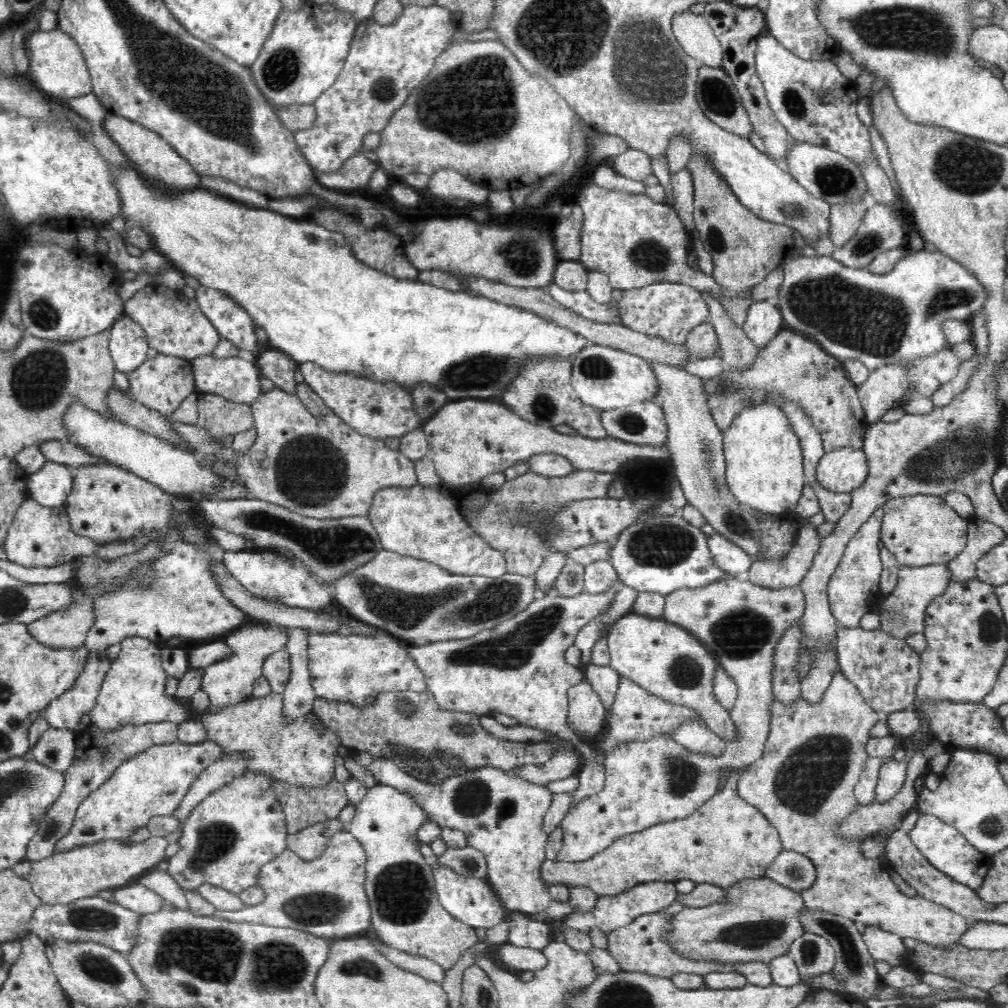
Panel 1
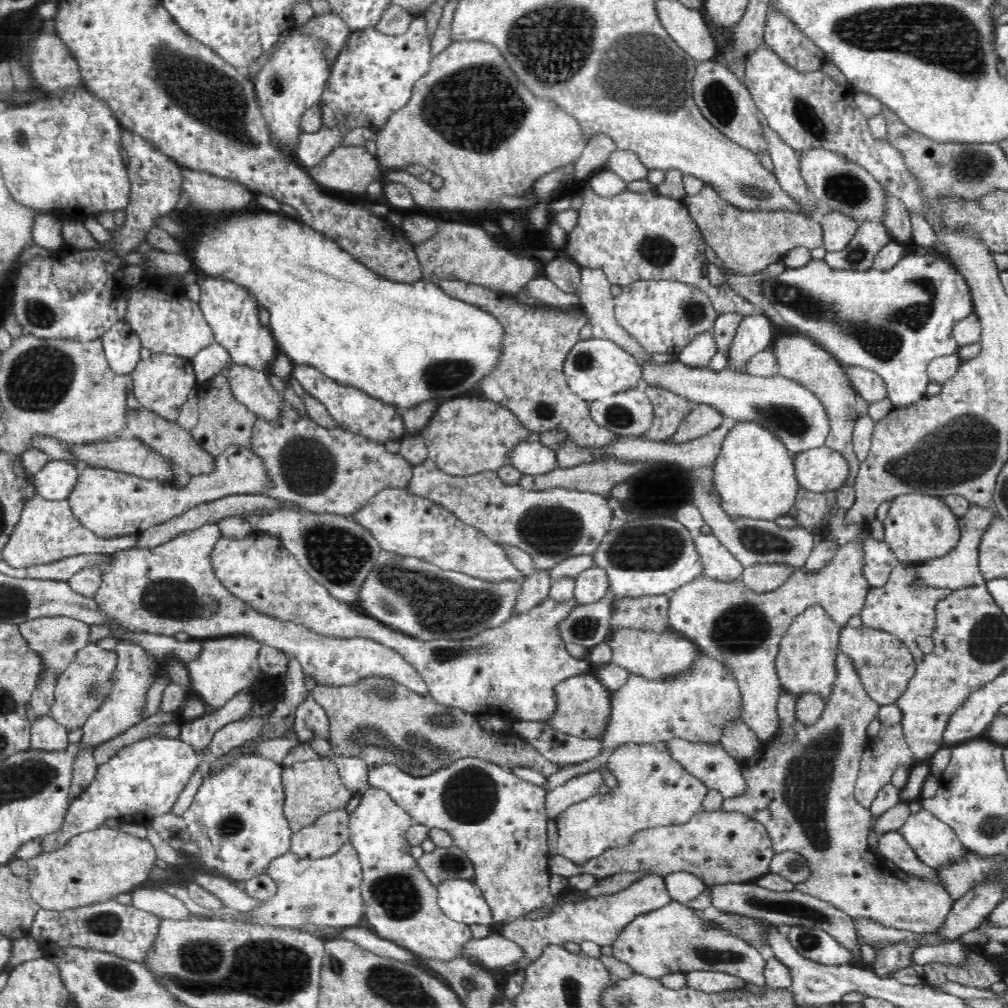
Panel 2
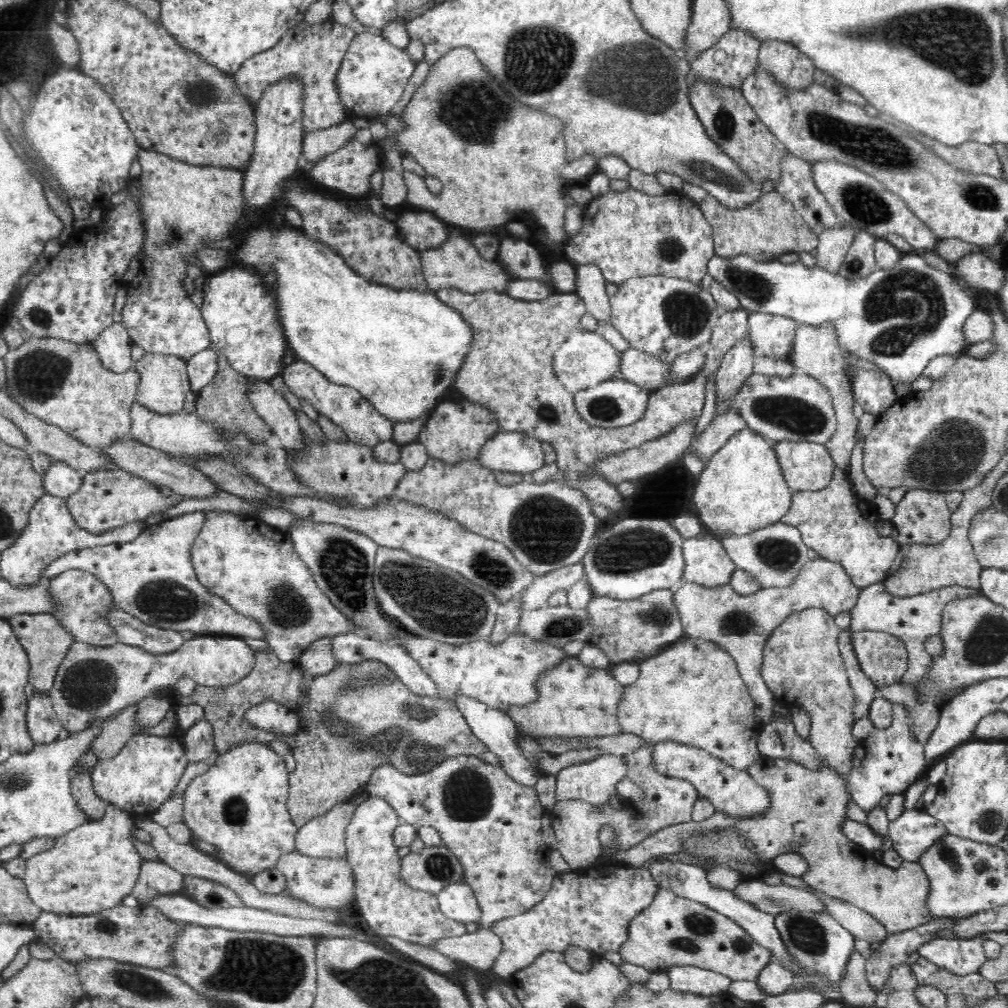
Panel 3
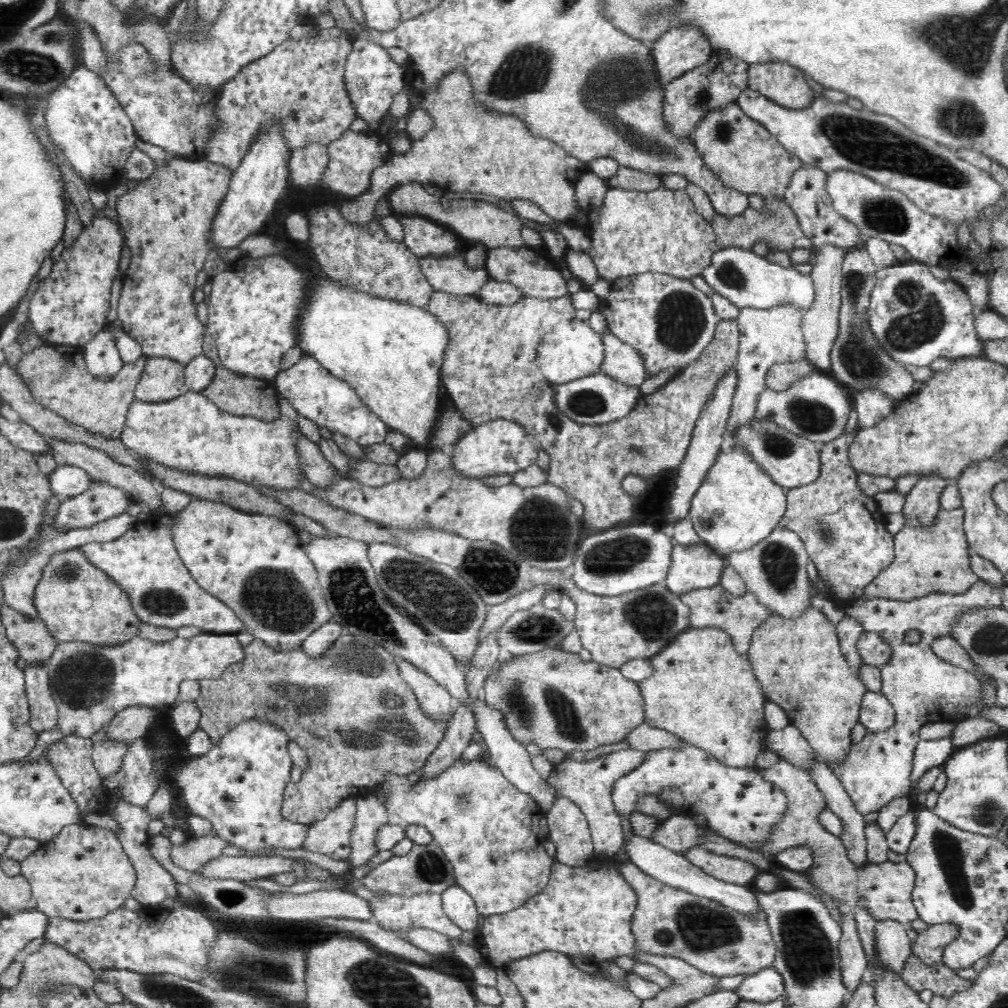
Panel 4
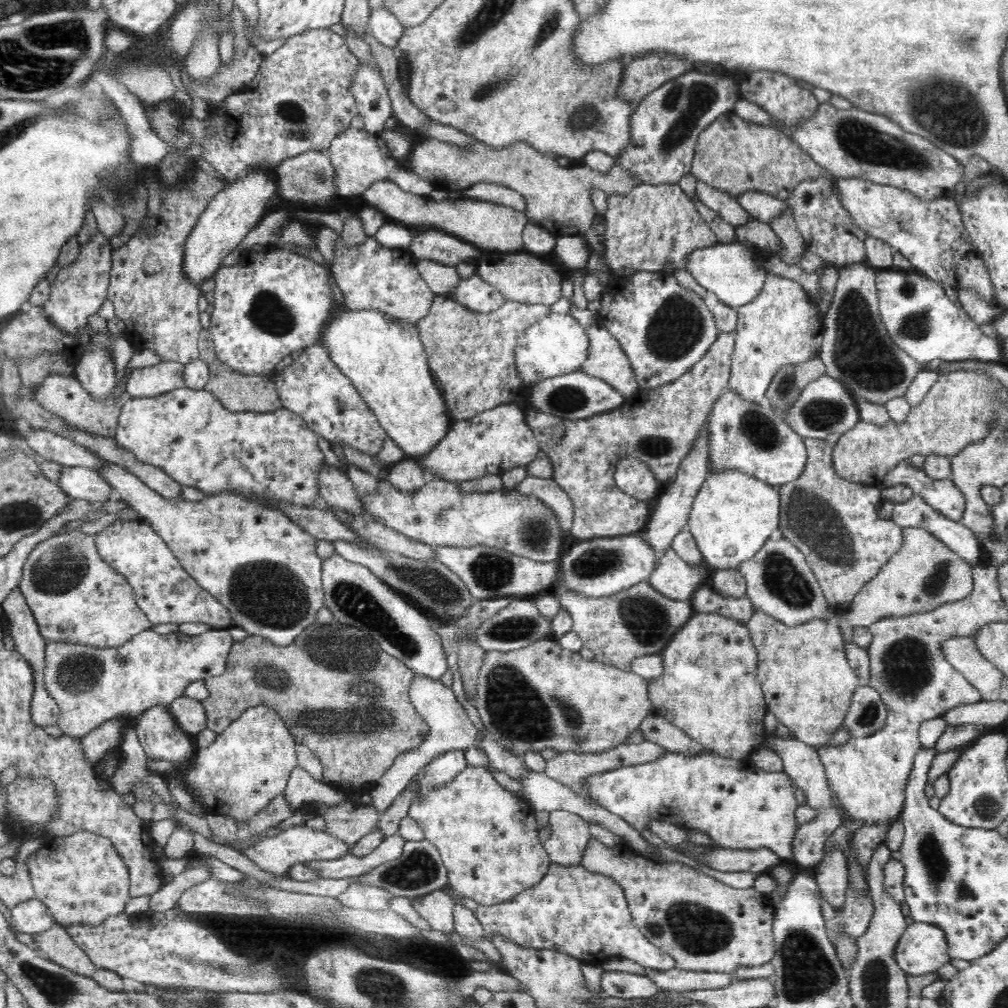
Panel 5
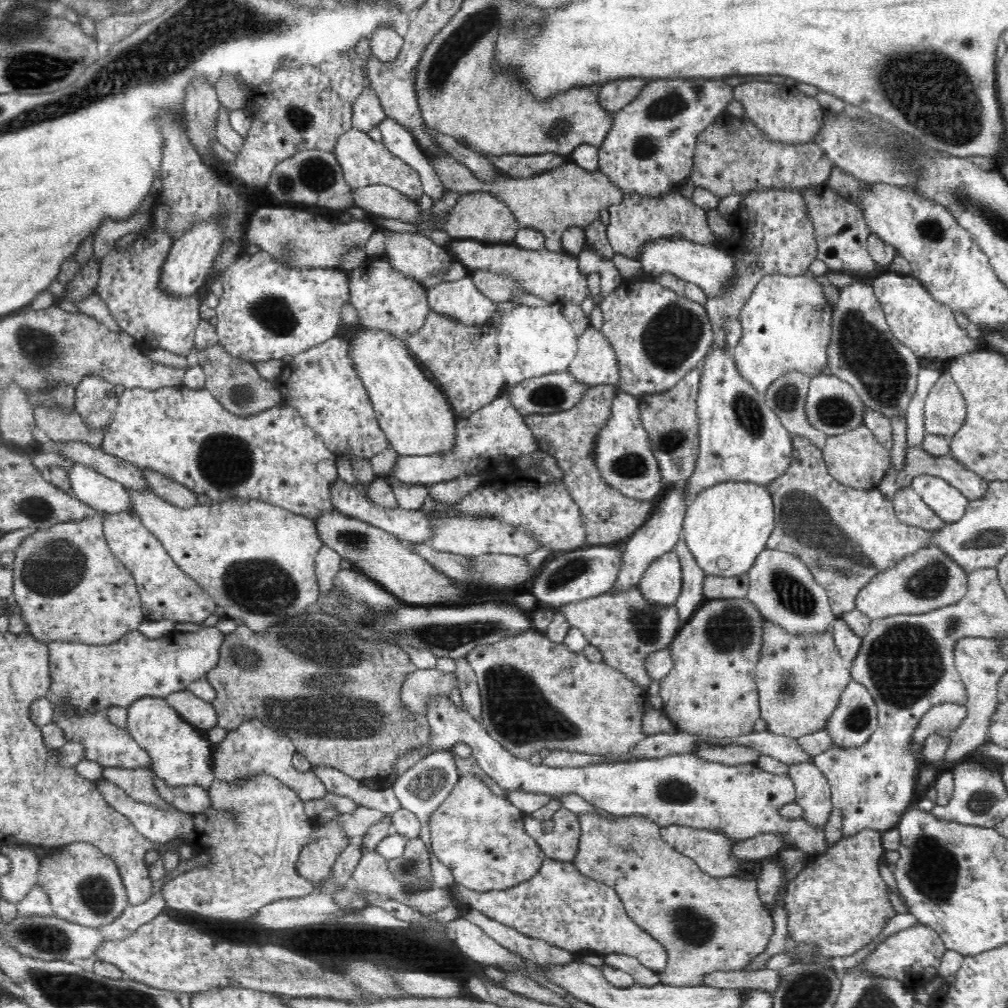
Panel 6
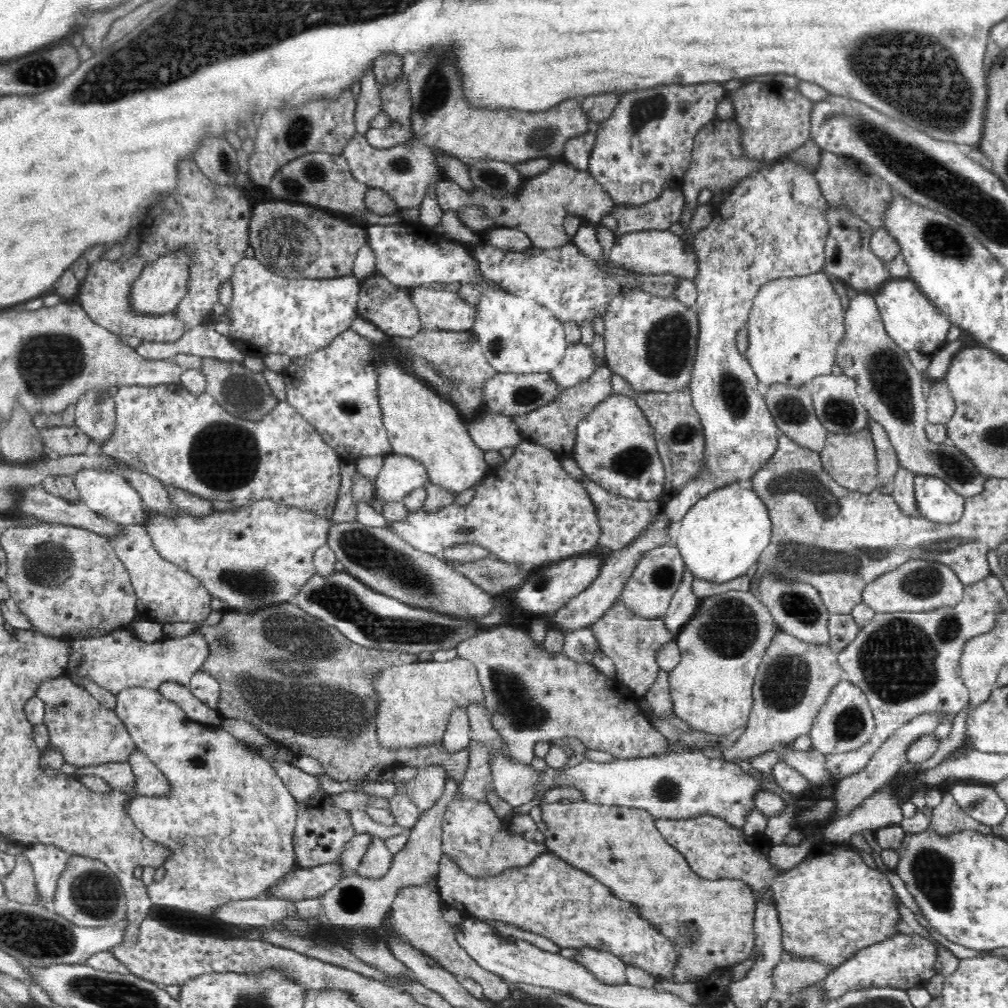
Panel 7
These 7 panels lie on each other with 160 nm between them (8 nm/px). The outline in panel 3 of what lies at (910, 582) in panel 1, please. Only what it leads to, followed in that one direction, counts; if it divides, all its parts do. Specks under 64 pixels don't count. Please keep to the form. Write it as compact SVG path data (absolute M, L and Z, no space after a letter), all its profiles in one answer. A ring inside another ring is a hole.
M883 582L867 586L861 590L858 602L850 613L849 630L853 632L862 632L863 630L884 631L902 640L907 650L908 668L899 679L902 686L911 685L918 692L924 679L933 666L933 656L926 652L924 642L930 636L940 635L942 611L954 600L971 598L981 594L980 589L962 588L961 586L945 586L945 588L934 590L928 593L916 594L908 597L894 597L886 593L886 587Z

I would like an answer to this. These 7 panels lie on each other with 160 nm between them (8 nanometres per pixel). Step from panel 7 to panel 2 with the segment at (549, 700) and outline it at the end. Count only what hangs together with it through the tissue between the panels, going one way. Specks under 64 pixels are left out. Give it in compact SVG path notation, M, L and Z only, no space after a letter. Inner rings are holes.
M580 674L554 685L553 691L557 698L556 714L550 720L544 721L544 724L548 723L548 726L560 729L565 734L582 739L596 739L603 736L610 720L612 692L600 679L594 674Z

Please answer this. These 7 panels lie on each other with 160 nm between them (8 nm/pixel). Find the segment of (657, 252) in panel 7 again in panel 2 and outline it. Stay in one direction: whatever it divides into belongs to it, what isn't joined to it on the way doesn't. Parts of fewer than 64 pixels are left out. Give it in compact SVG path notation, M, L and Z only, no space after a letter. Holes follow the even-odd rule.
M907 253L900 259L900 262L897 262L890 270L885 271L872 268L868 270L838 270L826 264L823 260L812 259L806 266L801 266L800 268L786 267L778 276L764 279L761 283L761 288L762 296L774 306L774 310L776 310L789 325L800 332L805 332L806 335L809 334L814 340L817 338L826 348L829 348L841 364L844 366L861 366L882 377L887 388L887 397L890 398L894 407L910 406L922 397L927 396L927 384L930 382L927 375L927 366L933 358L957 352L960 346L958 346L958 341L956 341L954 335L952 335L954 326L963 318L974 313L971 290L962 274L960 274L956 267L950 262L948 263L946 260L942 261L942 257L932 257L928 253L925 255Z

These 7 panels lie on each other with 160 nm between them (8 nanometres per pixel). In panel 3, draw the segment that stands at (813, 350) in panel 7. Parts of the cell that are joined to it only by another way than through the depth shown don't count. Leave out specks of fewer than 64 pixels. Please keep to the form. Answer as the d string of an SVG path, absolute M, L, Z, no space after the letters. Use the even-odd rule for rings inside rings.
M761 312L750 313L747 319L747 338L753 346L754 356L787 360L799 324L786 316ZM729 410L722 416L717 416L691 443L689 449L695 450L698 458L714 456L736 434L748 426L740 412Z

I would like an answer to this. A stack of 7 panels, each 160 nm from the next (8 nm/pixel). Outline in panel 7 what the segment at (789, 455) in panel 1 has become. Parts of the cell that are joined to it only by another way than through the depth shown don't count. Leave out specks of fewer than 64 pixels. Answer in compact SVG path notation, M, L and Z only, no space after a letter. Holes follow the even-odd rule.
M751 479L734 481L713 490L684 514L676 538L685 571L695 578L722 584L750 572L772 536L772 523L764 502L751 487Z

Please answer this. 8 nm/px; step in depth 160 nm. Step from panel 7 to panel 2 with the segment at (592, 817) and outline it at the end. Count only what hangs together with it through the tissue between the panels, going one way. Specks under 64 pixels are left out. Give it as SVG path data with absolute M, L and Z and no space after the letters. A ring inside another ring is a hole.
M672 899L656 910L638 915L613 942L613 957L625 962L635 973L659 979L672 973L705 970L743 978L748 983L766 986L765 960L746 940L726 933L720 925L704 925L704 917L687 904Z

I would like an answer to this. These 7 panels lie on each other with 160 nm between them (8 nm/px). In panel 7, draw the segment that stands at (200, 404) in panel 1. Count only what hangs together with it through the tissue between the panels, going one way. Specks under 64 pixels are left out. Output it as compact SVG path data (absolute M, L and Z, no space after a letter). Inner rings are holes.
M201 358L202 369L207 385L205 392L216 399L224 410L242 419L258 421L279 403L272 394L262 373L246 368L242 362L222 361L214 358Z

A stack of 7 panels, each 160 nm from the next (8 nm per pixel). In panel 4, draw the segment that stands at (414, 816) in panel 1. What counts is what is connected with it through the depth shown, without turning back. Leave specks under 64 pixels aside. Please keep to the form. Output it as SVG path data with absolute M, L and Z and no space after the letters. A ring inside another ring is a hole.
M357 793L354 802L357 811L350 834L352 852L347 859L351 869L366 864L378 852L375 838L378 829L388 821L388 810L378 801L376 795ZM387 892L375 893L379 896L379 899L368 901L368 903L370 903L370 909L374 913L374 918L385 929L390 929L394 932L398 932L400 929L430 929L445 934L449 938L459 940L463 935L463 930L456 926L444 912L441 893L414 894L414 896L408 898L404 898L400 894L388 894Z

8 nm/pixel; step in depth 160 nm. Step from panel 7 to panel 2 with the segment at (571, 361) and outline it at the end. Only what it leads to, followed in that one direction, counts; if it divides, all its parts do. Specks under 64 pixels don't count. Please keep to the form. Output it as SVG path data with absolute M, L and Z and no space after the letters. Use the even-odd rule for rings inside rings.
M680 361L651 365L644 363L641 365L641 373L643 387L663 388L696 404L710 404L732 423L744 420L757 422L775 434L794 455L824 446L831 430L830 419L820 399L805 386L780 375L754 376L746 372L734 372L729 368L714 371L708 367L686 366Z

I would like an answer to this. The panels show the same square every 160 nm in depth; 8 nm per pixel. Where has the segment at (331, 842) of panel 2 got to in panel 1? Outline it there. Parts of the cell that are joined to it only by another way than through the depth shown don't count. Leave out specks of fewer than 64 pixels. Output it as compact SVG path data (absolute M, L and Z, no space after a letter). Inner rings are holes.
M336 817L332 820L307 826L304 830L296 832L296 834L288 834L287 848L304 860L314 860L326 850L330 838L336 832L345 830L345 825Z

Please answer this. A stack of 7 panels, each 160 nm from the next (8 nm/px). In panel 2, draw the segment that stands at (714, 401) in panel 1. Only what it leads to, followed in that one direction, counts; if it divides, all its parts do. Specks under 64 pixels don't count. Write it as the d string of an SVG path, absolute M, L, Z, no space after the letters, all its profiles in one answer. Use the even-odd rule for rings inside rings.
M800 334L777 336L770 349L774 353L774 357L776 357L776 363L778 363L778 374L805 386L824 405L826 415L830 419L831 428L828 438L825 440L825 445L832 450L838 451L846 459L849 473L845 485L846 488L850 489L854 484L861 462L856 458L851 441L853 428L858 418L855 412L857 392L852 388L848 375L846 375L846 367L832 354L816 345L814 340ZM696 404L691 413L679 424L678 430L665 442L680 444L688 442L713 431L728 419L710 404Z

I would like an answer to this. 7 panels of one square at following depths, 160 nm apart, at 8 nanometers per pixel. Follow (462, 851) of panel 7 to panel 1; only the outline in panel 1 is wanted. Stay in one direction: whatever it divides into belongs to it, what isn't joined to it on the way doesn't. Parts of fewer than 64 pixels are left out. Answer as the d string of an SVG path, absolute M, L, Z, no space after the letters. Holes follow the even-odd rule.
M378 758L367 770L372 772L376 784L393 786L409 794L414 803L426 811L430 821L433 820L442 827L460 830L466 835L468 846L484 853L487 864L486 881L492 886L507 912L541 913L553 901L548 892L548 885L540 875L540 866L546 860L545 846L548 838L548 834L543 830L543 818L552 804L553 797L546 786L530 783L517 775L491 766L468 769L461 775L445 778L436 784L428 784L410 776L400 769L392 758Z

